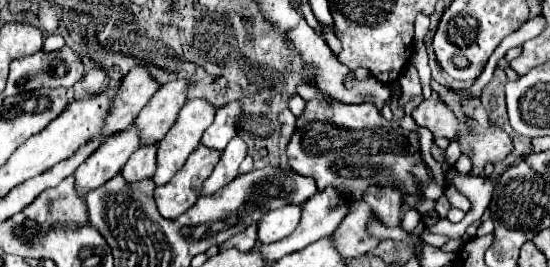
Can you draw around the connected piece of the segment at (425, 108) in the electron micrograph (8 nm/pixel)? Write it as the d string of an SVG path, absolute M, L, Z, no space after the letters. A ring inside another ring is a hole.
M423 100L415 110L413 110L413 120L417 126L425 126L427 130L431 130L433 138L447 138L449 142L459 142L461 144L461 152L467 154L471 158L471 174L473 176L481 176L485 178L485 166L487 164L497 164L501 160L505 160L511 150L513 150L513 142L509 138L509 134L497 126L497 124L489 124L487 128L479 126L475 120L471 118L465 118L465 120L459 120L445 102L441 100Z

